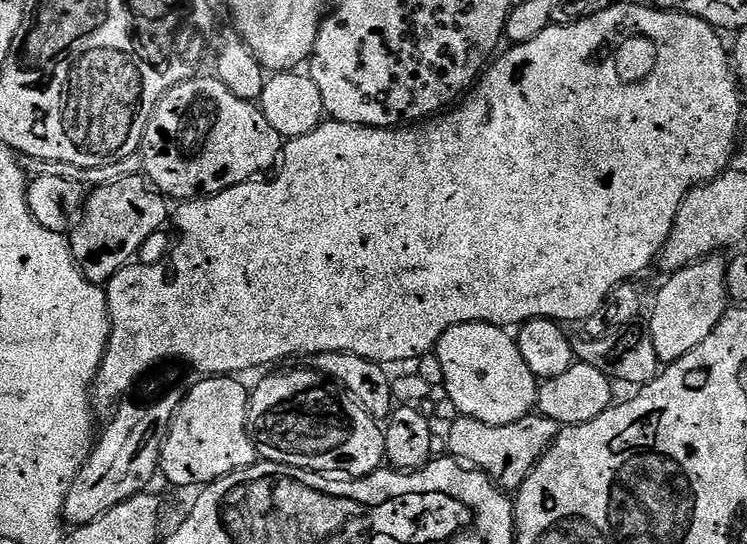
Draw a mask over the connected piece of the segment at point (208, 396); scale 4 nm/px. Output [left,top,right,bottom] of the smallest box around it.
[159,376,258,488]

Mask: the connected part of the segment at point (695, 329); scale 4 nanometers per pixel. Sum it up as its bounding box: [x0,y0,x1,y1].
[646,254,730,365]

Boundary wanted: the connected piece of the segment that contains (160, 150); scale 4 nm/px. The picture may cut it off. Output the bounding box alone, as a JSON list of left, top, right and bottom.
[142,74,282,202]

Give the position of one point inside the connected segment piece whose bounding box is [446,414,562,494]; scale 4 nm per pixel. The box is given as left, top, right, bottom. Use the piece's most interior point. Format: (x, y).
(507, 454)

